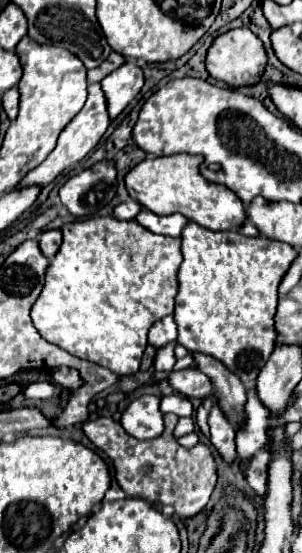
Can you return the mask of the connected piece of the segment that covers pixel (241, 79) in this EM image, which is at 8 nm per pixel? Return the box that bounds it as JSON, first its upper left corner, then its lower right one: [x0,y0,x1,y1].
[206,28,267,88]

